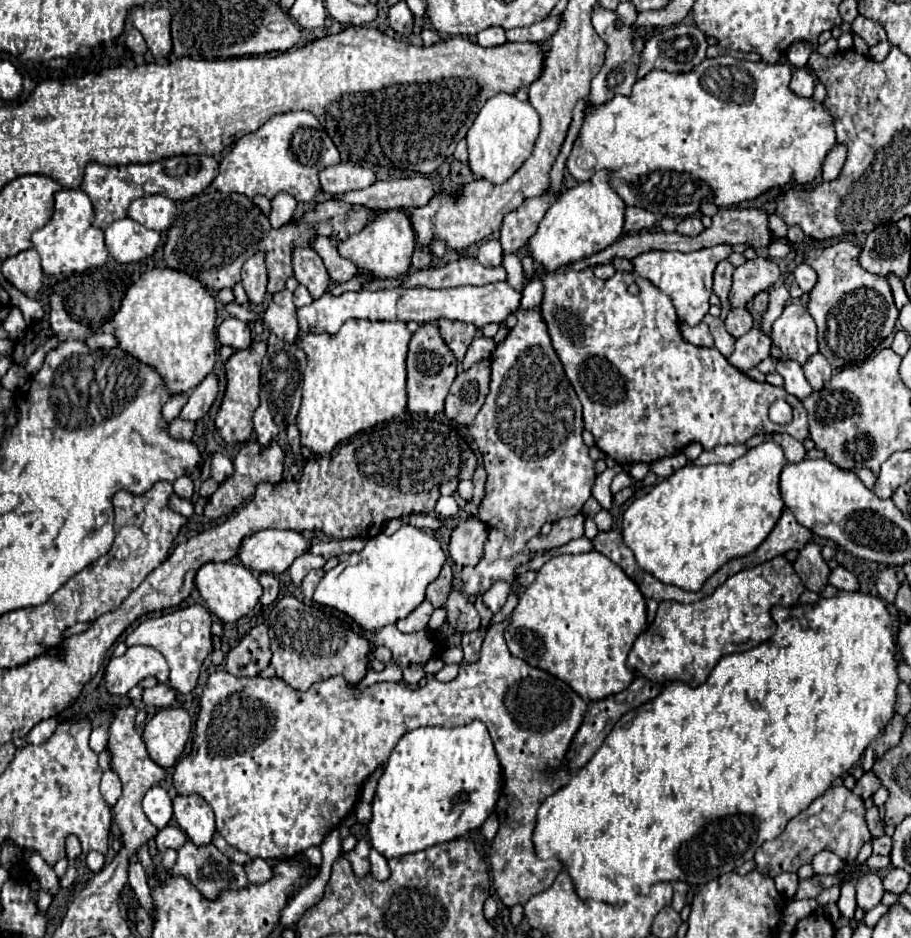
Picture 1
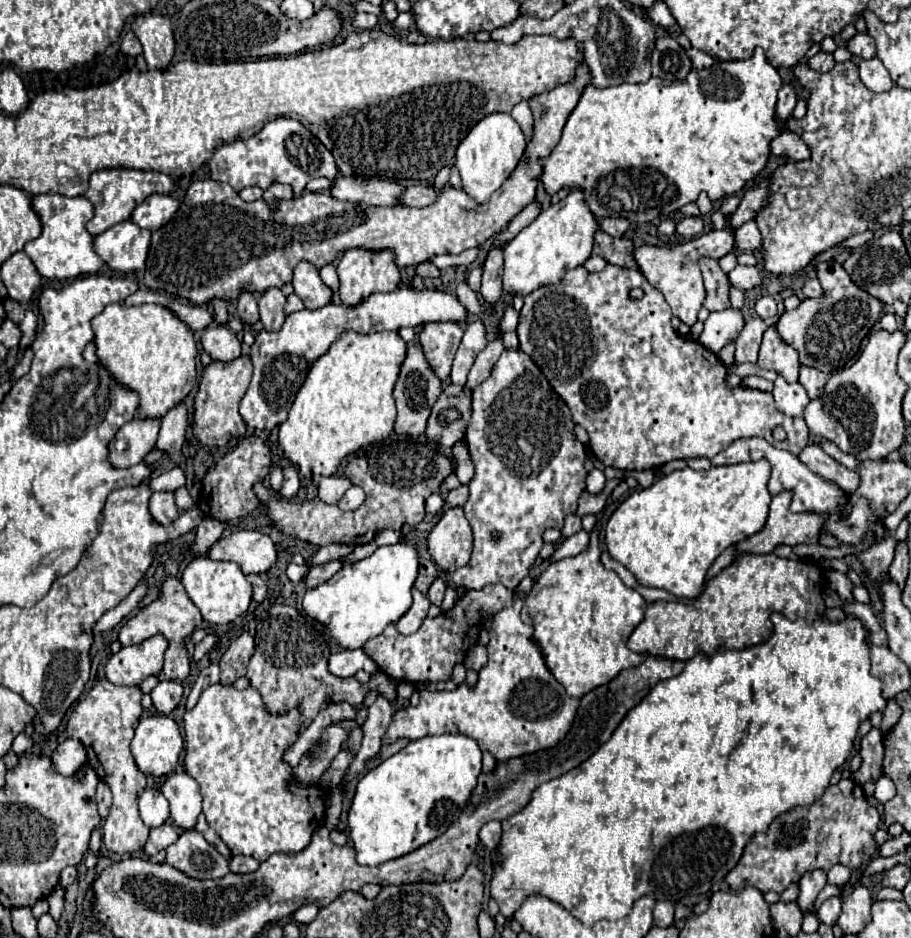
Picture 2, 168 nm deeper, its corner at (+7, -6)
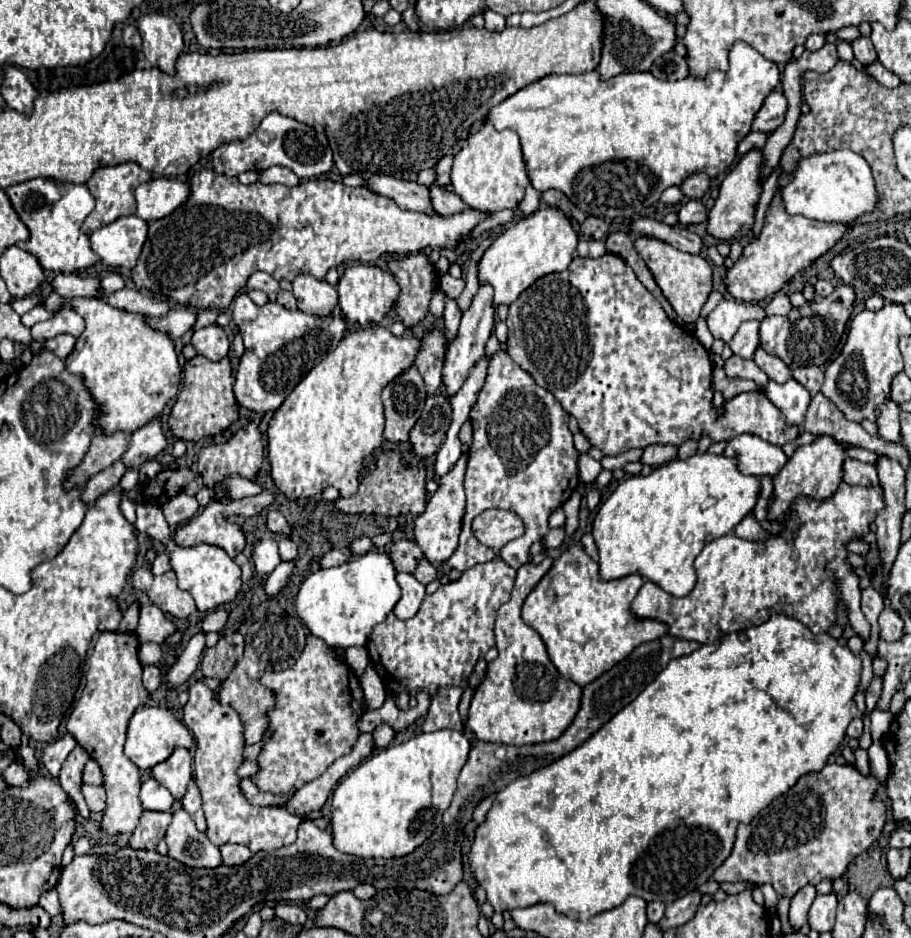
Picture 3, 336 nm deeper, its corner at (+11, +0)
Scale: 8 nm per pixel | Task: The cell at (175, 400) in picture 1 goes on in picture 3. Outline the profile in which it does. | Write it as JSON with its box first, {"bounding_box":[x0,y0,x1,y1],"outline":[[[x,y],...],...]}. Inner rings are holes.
{"bounding_box":[66,431,130,487],"outline":[[[116,431],[112,435],[96,433],[90,451],[86,453],[86,463],[82,463],[82,467],[78,467],[74,475],[70,475],[66,487],[72,487],[74,483],[84,483],[92,475],[116,463],[128,451],[128,445],[130,445],[130,433],[124,431]]]}

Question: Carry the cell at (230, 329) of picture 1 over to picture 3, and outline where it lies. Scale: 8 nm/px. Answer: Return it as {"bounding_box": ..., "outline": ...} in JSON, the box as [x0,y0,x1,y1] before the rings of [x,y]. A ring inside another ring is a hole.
{"bounding_box":[192,325,230,361],"outline":[[[208,325],[194,331],[192,345],[200,355],[208,357],[210,361],[220,361],[222,357],[228,357],[230,351],[230,341],[220,325]]]}

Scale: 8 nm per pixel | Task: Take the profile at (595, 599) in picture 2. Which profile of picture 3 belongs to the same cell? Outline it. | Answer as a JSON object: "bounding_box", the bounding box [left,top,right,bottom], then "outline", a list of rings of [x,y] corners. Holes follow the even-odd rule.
{"bounding_box":[522,545,666,687],"outline":[[[572,545],[560,553],[560,557],[552,563],[548,573],[540,579],[540,583],[530,591],[522,605],[522,619],[538,631],[542,641],[546,643],[548,655],[564,679],[578,683],[580,687],[592,683],[602,673],[612,669],[624,657],[628,657],[638,645],[654,641],[666,633],[666,625],[658,621],[638,621],[630,613],[630,603],[638,595],[644,579],[640,575],[628,575],[614,581],[602,581],[598,573],[598,563],[584,551],[582,545]]]}

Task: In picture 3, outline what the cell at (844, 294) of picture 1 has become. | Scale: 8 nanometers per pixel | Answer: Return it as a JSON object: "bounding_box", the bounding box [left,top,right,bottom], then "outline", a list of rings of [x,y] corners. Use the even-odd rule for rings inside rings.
{"bounding_box":[760,285,854,369],"outline":[[[838,285],[828,297],[822,297],[818,301],[814,299],[812,303],[806,303],[802,307],[792,307],[786,317],[766,317],[760,327],[760,345],[766,347],[766,351],[774,351],[774,355],[778,355],[792,369],[804,365],[826,367],[838,355],[846,325],[854,315],[854,301],[854,289],[850,285]]]}

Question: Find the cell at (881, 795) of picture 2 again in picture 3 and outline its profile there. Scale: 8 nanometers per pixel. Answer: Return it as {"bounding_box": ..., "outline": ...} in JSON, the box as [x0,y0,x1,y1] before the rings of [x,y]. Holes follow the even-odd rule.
{"bounding_box":[868,741,890,785],"outline":[[[874,741],[872,747],[868,749],[868,757],[870,757],[870,771],[874,773],[874,779],[880,785],[886,785],[888,781],[888,773],[890,773],[890,765],[886,759],[886,751],[882,751],[882,743]]]}

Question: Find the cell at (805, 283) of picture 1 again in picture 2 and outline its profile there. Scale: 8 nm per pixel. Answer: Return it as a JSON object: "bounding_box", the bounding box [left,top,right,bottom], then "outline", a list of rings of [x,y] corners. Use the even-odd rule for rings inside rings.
{"bounding_box":[802,279,824,297],"outline":[[[808,279],[802,287],[802,293],[804,293],[804,297],[820,297],[824,291],[822,291],[822,285],[818,279]]]}

